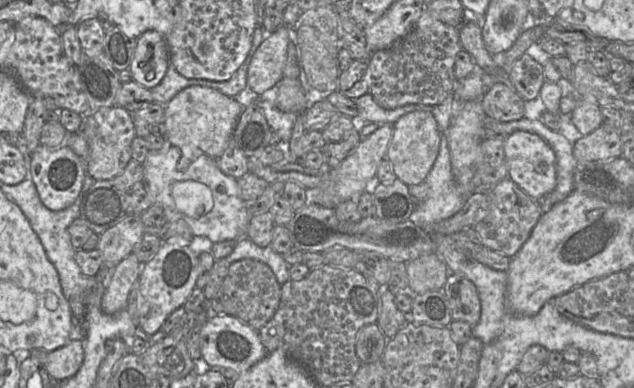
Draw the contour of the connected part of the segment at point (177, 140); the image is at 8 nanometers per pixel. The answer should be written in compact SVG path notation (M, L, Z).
M188 86L165 106L164 128L167 139L172 146L181 150L189 161L201 155L217 159L227 147L238 118L243 110L242 104L233 97L226 96L214 88L205 86Z

